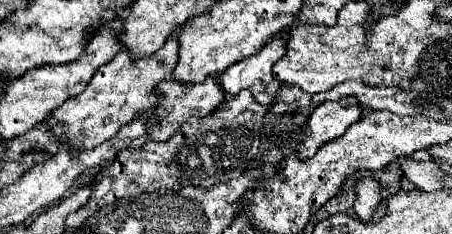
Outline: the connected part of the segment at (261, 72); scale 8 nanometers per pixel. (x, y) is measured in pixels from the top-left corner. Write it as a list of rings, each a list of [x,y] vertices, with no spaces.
[[[281,32],[269,44],[265,44],[257,54],[229,66],[219,76],[219,84],[223,92],[229,96],[235,96],[247,88],[257,102],[261,102],[263,106],[269,106],[277,90],[281,88],[281,84],[275,82],[275,78],[271,76],[271,66],[285,54],[283,38],[285,36]]]

